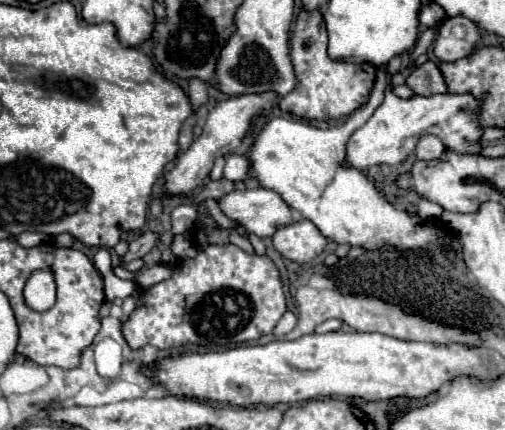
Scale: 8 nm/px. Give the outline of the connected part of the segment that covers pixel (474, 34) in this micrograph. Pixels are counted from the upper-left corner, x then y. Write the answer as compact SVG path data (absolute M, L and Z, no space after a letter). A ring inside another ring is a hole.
M446 18L438 28L438 38L434 42L434 56L440 62L454 62L472 52L472 48L478 44L480 34L478 26L464 18Z

